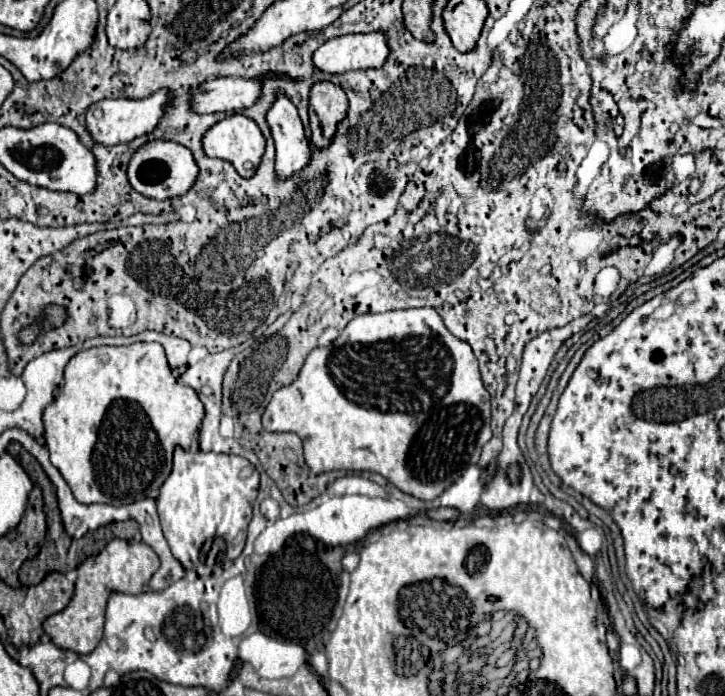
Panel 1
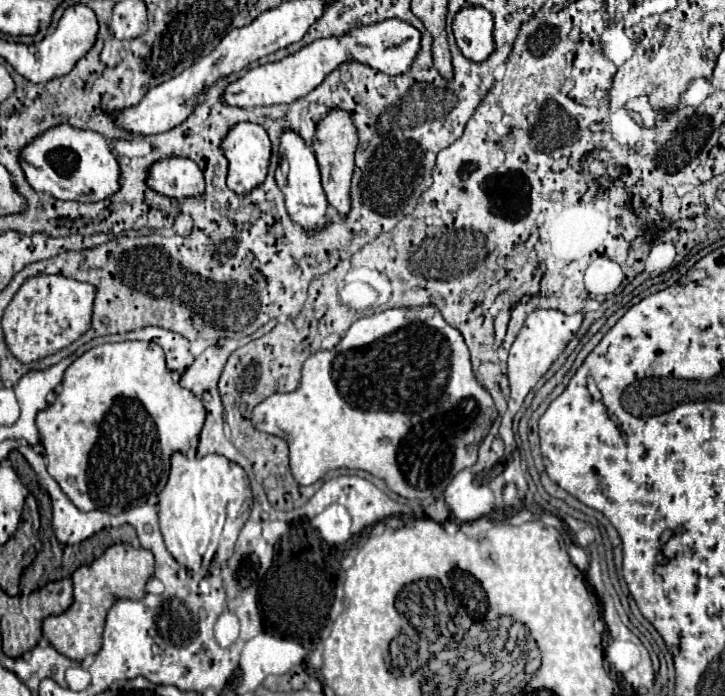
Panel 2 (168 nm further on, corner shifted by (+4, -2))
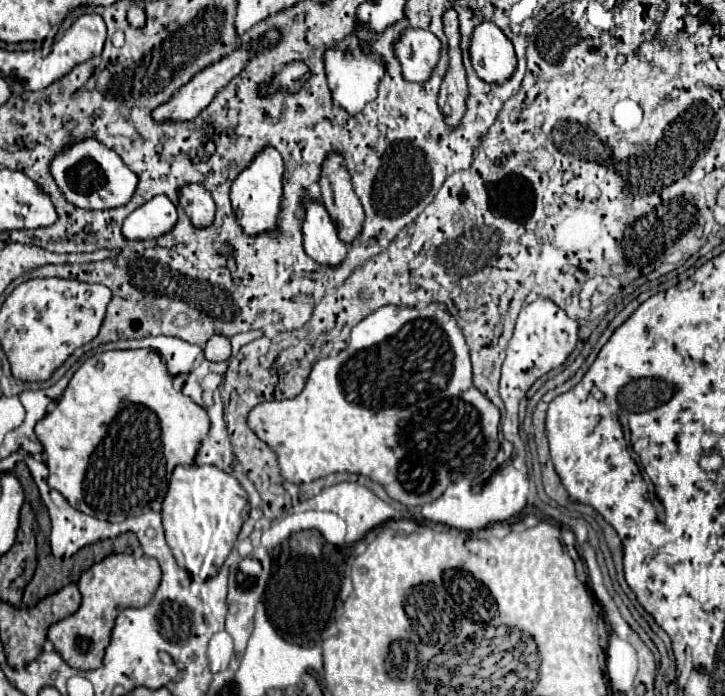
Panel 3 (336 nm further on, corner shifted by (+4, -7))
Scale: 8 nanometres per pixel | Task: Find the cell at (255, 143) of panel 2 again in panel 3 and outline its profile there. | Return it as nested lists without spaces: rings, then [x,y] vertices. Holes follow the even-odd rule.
[[[268,147],[232,183],[230,199],[232,199],[234,215],[246,235],[262,235],[268,231],[270,233],[278,231],[278,217],[282,211],[282,175],[284,175],[282,157],[276,149]]]

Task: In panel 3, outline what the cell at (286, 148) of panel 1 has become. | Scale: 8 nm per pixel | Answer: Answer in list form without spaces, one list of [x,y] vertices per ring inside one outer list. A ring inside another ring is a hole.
[[[308,197],[306,203],[306,217],[304,217],[304,249],[310,259],[318,265],[326,267],[340,267],[348,249],[338,239],[336,227],[332,225],[326,209],[322,203]]]

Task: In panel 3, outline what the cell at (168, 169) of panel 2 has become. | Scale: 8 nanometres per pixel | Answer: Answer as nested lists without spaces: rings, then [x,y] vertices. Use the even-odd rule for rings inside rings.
[[[186,185],[180,193],[180,205],[196,229],[212,225],[216,205],[212,195],[202,185]]]

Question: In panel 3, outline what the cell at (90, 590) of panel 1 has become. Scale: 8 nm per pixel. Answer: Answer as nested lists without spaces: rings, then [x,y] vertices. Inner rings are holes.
[[[110,555],[106,559],[102,559],[100,563],[92,565],[88,571],[82,573],[80,581],[78,581],[78,589],[82,593],[82,605],[76,613],[60,619],[58,623],[54,623],[50,629],[48,629],[48,639],[54,643],[56,651],[60,653],[60,657],[74,669],[98,669],[102,665],[102,659],[104,659],[104,651],[110,643],[110,635],[112,635],[112,627],[114,627],[114,621],[118,617],[118,613],[126,607],[144,607],[152,601],[158,585],[160,585],[160,579],[162,579],[162,573],[160,573],[160,565],[156,559],[152,557],[132,557],[132,555]]]

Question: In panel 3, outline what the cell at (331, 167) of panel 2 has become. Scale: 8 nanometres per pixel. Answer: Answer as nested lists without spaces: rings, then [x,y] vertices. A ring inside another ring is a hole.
[[[332,153],[328,161],[324,161],[324,169],[320,175],[320,189],[322,189],[322,203],[336,225],[338,237],[344,243],[352,243],[364,223],[364,209],[352,189],[348,171],[340,165],[340,155]]]

